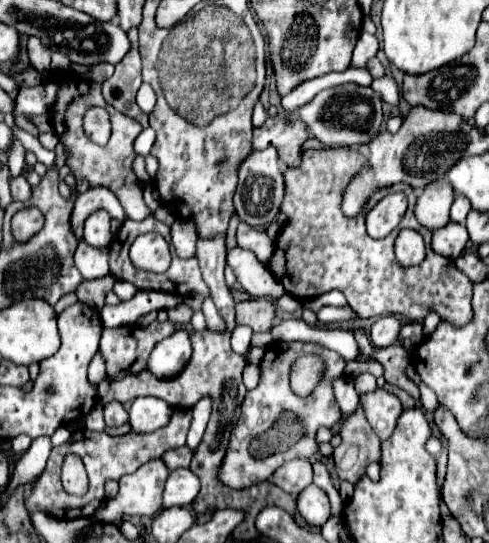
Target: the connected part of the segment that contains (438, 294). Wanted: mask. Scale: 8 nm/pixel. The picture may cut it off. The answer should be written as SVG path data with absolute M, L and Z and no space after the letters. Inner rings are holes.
M327 147L327 149L305 151L301 167L285 171L287 189L285 189L285 199L283 199L283 205L281 205L281 213L289 215L289 221L283 227L283 231L279 233L275 251L273 251L271 259L265 263L265 267L283 283L285 293L291 293L297 299L313 299L313 297L319 297L319 295L331 291L331 289L341 291L347 297L347 301L349 301L349 305L351 305L351 309L357 317L403 315L409 321L423 321L429 311L435 311L441 317L441 321L449 321L455 327L467 325L473 319L473 311L471 311L473 283L469 281L469 277L465 277L465 273L461 273L453 265L453 261L449 261L447 257L441 257L441 255L431 251L431 247L429 247L431 231L421 227L417 223L415 215L413 215L413 207L415 207L417 197L415 197L415 193L409 185L397 183L393 187L381 189L381 191L373 193L369 203L367 203L365 211L373 209L377 205L377 201L381 201L389 193L401 191L401 193L407 195L407 201L409 201L407 213L405 213L403 221L397 225L397 229L393 229L385 239L369 237L369 233L365 229L365 217L359 215L355 219L347 219L341 213L341 197L343 197L341 191L345 189L349 179L361 169L361 165L365 165L365 155L359 149L355 149L355 147ZM405 227L419 231L425 239L425 245L427 245L427 255L425 255L423 263L415 265L415 267L409 267L409 269L401 267L395 259L395 253L393 253L393 241L395 241L397 233Z

